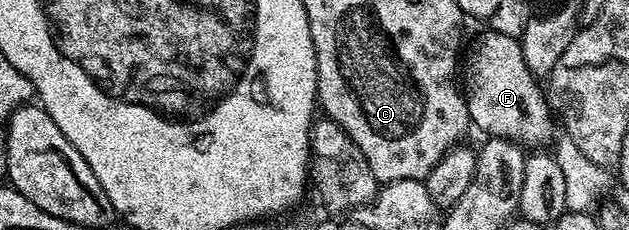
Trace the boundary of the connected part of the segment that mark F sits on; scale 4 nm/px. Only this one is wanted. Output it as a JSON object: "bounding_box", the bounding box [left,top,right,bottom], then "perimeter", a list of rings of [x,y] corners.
{"bounding_box":[462,29,554,149],"perimeter":[[[491,29],[485,31],[485,35],[480,35],[473,41],[468,56],[466,56],[466,51],[462,59],[462,87],[466,92],[469,120],[475,126],[477,123],[485,131],[485,136],[513,140],[524,149],[543,148],[548,145],[544,143],[548,143],[552,139],[554,112],[548,104],[541,85],[539,87],[536,84],[539,83],[537,76],[533,75],[526,65],[523,49],[520,47],[520,39],[506,37],[506,33],[498,33]]]}

